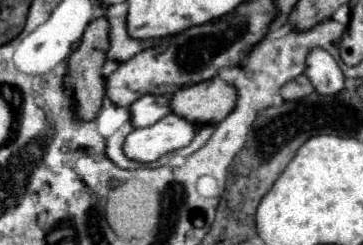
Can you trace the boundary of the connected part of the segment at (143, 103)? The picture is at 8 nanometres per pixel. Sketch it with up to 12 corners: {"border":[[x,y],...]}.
{"border":[[143,95],[131,105],[131,125],[149,127],[169,115],[169,97]]}

